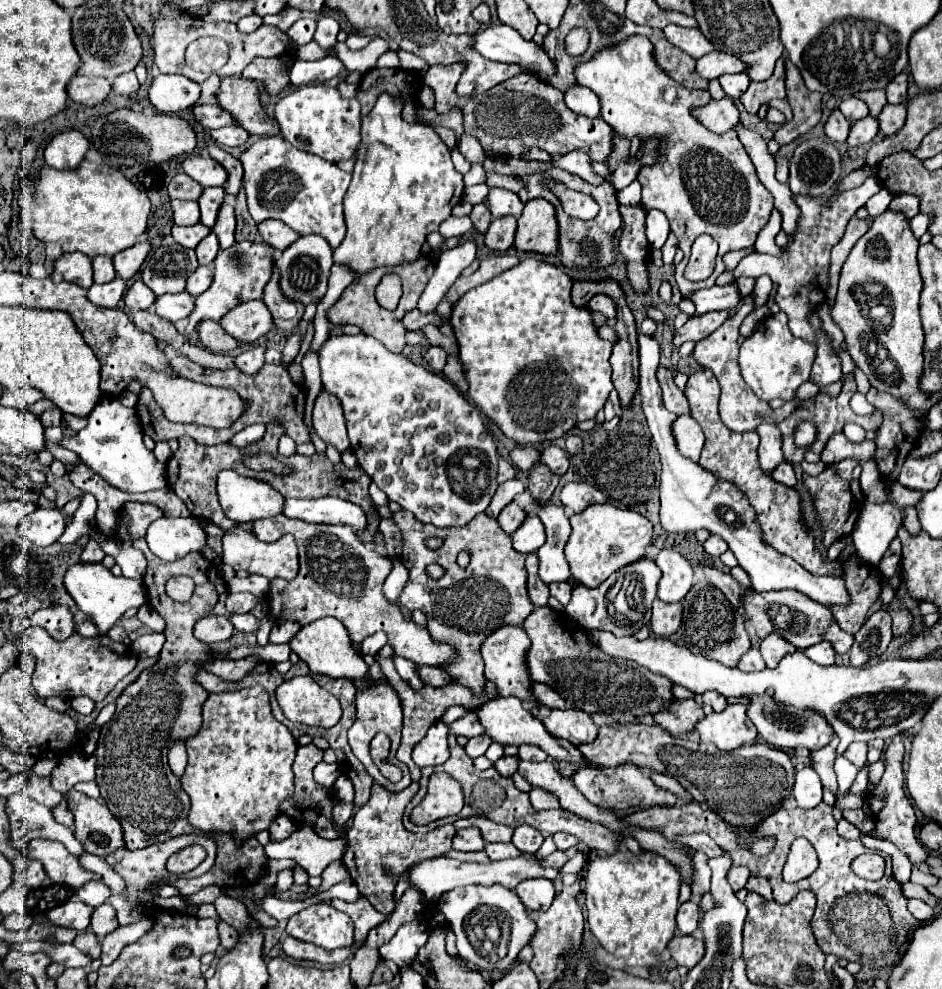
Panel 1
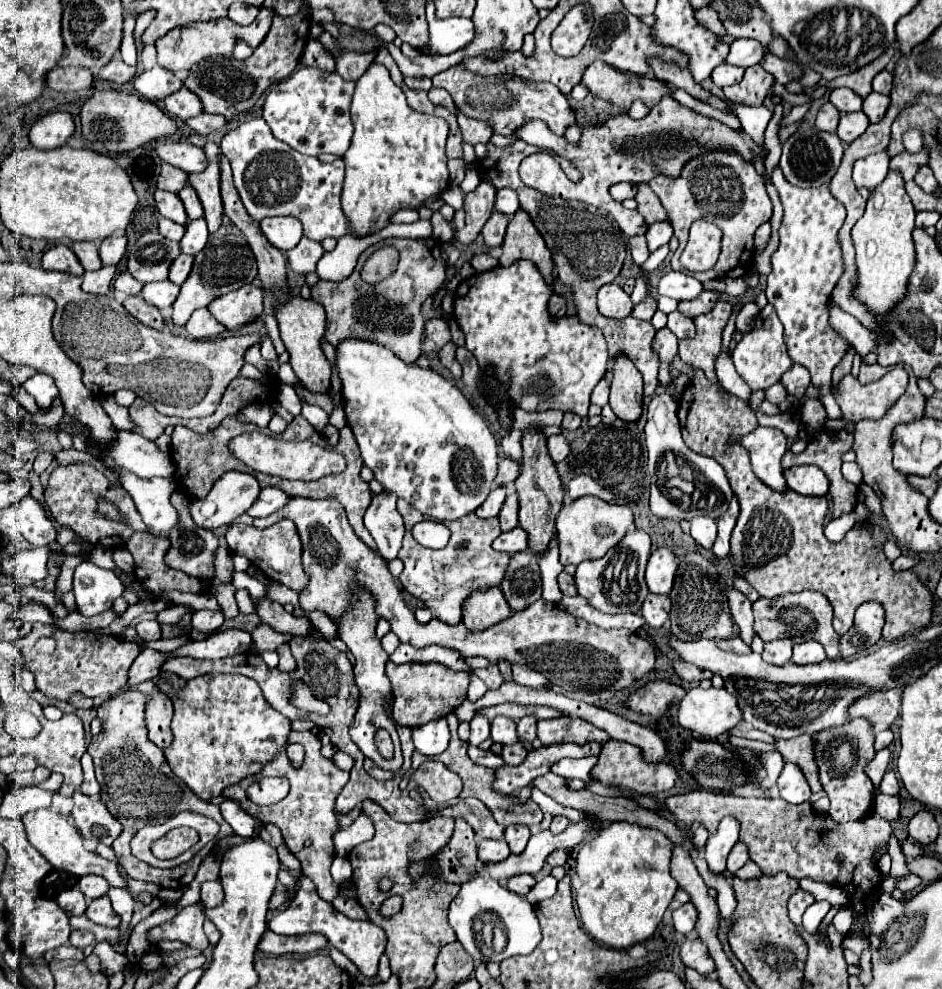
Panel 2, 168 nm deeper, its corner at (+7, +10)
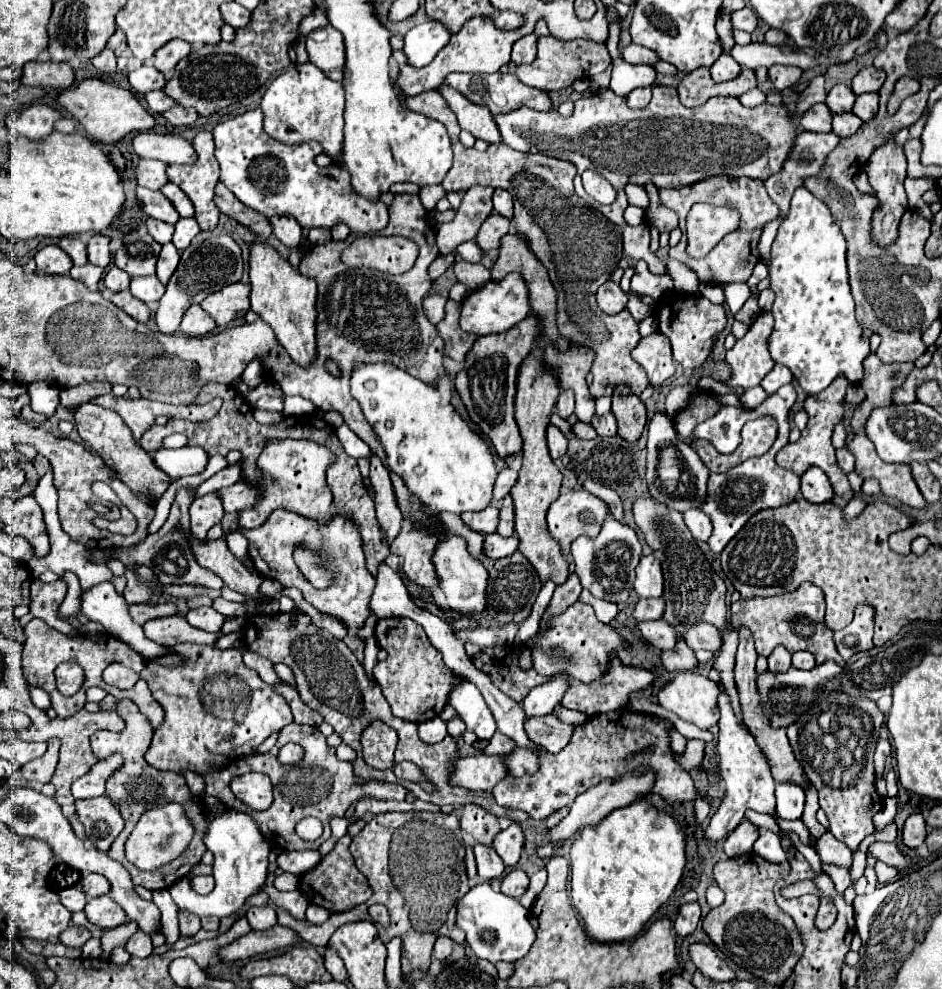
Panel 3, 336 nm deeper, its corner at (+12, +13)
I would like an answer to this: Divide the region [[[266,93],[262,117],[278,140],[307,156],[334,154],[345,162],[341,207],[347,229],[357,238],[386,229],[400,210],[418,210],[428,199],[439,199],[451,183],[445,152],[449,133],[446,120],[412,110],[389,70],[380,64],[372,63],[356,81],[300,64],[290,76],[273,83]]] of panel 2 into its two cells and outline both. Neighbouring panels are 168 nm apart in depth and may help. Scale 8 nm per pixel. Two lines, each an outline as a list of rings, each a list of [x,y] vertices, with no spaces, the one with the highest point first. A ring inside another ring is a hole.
[[[372,63],[362,76],[355,81],[354,97],[351,99],[350,113],[353,135],[350,147],[341,156],[345,162],[345,180],[341,190],[341,207],[347,220],[347,229],[357,238],[376,234],[391,225],[396,212],[403,209],[418,210],[428,199],[439,199],[451,183],[447,168],[445,146],[449,127],[442,117],[412,110],[404,92],[392,80],[389,70]]]
[[[300,64],[290,76],[267,90],[262,117],[272,134],[294,150],[307,156],[327,153],[341,158],[350,147],[353,135],[350,105],[355,87],[355,81],[348,81],[338,73]]]

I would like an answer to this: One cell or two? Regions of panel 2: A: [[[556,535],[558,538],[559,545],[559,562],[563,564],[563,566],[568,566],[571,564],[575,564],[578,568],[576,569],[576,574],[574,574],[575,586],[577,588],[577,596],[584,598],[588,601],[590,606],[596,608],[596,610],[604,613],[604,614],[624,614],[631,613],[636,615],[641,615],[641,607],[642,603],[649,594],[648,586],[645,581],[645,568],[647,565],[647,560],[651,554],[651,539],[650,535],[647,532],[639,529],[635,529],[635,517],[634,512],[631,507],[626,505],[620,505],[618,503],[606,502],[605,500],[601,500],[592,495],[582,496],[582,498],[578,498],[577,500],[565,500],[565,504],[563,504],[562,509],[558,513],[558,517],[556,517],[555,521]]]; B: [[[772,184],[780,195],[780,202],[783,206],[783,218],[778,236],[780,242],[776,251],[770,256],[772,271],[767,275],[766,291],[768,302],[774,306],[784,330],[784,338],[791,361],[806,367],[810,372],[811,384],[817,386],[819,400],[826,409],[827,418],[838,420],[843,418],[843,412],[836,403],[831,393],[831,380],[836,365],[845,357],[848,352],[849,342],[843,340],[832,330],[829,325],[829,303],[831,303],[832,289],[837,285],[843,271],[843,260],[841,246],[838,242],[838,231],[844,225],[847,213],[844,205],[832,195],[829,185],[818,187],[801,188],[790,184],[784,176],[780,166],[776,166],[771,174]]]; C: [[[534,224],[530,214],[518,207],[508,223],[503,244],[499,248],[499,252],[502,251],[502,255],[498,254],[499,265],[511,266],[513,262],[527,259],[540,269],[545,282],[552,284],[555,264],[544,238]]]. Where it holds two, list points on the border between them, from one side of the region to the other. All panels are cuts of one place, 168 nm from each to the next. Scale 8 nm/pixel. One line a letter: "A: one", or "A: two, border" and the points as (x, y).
A: two, border (635, 529), (628, 531), (602, 557), (582, 561), (577, 566)
B: one
C: one

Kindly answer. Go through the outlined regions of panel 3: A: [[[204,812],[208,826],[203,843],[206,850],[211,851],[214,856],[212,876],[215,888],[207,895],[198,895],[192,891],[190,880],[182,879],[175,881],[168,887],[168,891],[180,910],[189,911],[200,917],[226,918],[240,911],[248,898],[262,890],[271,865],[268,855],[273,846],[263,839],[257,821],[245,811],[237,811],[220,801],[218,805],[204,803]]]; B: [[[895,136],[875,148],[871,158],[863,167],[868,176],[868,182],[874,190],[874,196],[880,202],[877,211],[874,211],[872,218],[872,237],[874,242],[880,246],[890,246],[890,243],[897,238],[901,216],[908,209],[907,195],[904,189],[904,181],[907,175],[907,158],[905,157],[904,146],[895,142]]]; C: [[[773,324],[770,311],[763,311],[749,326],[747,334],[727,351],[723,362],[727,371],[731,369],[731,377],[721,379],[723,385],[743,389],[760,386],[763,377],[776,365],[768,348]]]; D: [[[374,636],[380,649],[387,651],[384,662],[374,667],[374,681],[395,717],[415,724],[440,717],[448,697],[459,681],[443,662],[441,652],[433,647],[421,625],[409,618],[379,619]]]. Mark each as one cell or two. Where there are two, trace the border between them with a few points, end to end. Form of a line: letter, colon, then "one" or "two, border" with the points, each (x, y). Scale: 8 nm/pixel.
A: one
B: one
C: one
D: one

